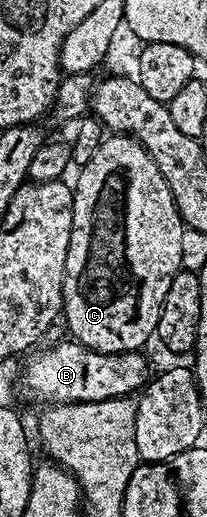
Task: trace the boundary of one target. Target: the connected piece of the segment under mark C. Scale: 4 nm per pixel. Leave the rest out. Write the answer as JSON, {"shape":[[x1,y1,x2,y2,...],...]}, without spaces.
{"shape":[[113,134,102,141,101,147,87,160,87,164,80,167,77,173,77,186,72,187,73,191,73,223,71,224,71,244,67,248,67,264,63,276,63,323,70,330,72,341,81,343,88,350,103,352,104,354,125,354,129,350,140,351,141,345,148,338,152,339,157,333,161,305,167,296,167,288,171,288,171,280,183,269,181,257,185,254,185,234,187,227,179,216,177,205,173,199,171,188,167,180,163,180,163,172,155,168,155,160,144,150,135,139,124,134]]}

